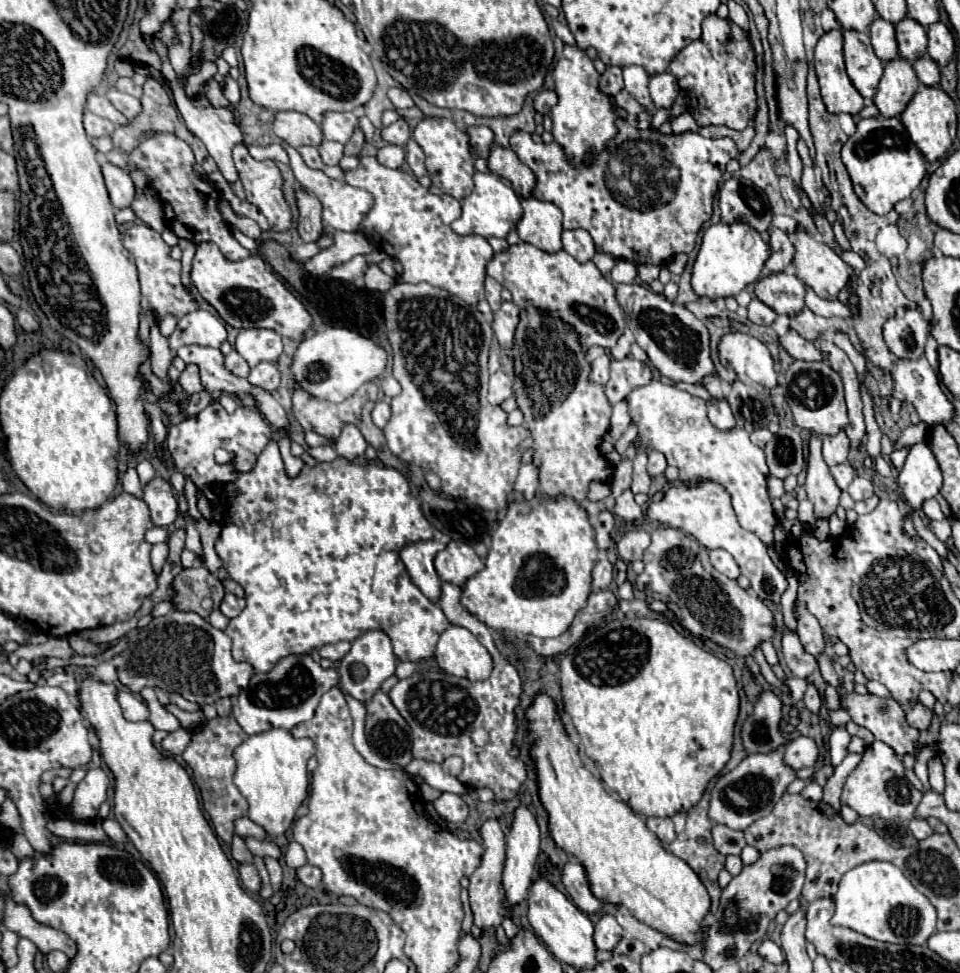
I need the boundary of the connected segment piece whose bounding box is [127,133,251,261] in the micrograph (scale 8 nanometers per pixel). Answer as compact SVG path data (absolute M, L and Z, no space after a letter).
M157 133L149 139L145 139L141 145L137 145L129 155L127 155L127 163L131 167L129 175L135 183L137 189L147 189L151 187L155 193L155 199L159 199L167 225L171 227L171 231L179 237L179 239L187 239L197 243L203 241L211 241L215 243L221 253L229 259L229 261L241 261L245 257L249 257L251 253L241 247L241 243L233 237L231 227L223 221L217 203L221 201L219 191L205 179L197 177L193 171L195 165L195 157L191 147L171 135L171 133Z

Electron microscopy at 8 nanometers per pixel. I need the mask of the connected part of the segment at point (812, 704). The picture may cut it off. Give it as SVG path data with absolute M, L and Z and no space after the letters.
M807 683L807 691L805 691L803 701L805 701L805 705L807 705L809 711L819 713L819 707L821 707L823 699L821 699L821 695L819 695L819 691L817 691L817 687L813 683Z

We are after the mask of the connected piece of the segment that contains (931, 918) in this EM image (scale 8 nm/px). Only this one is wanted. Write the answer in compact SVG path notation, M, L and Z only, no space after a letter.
M869 861L847 871L839 889L833 895L835 913L831 917L833 925L849 927L857 933L863 933L871 939L899 945L925 945L925 941L935 931L935 907L931 907L929 899L915 891L911 881L887 861Z

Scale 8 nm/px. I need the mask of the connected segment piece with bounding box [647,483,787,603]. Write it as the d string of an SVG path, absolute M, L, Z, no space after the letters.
M679 483L677 487L671 487L661 501L653 501L649 505L647 517L667 527L675 527L693 535L707 549L725 549L727 553L731 553L759 599L779 603L781 595L787 591L787 579L779 571L779 567L771 561L767 547L763 547L757 535L751 535L749 531L743 531L739 527L739 521L735 519L735 511L731 507L731 497L727 495L727 491L723 491L723 487L715 487L715 483L699 483L699 487L683 487Z

